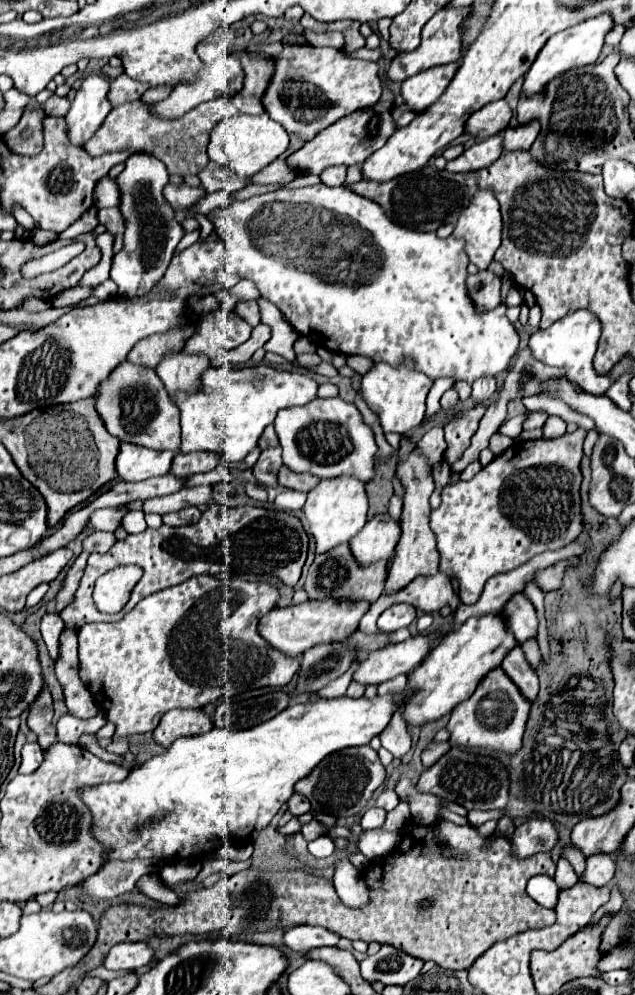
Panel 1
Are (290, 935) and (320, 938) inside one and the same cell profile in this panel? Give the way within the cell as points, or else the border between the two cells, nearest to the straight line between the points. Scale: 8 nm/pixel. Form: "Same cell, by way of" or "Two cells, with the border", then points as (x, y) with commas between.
Same cell, by way of (305, 934)

